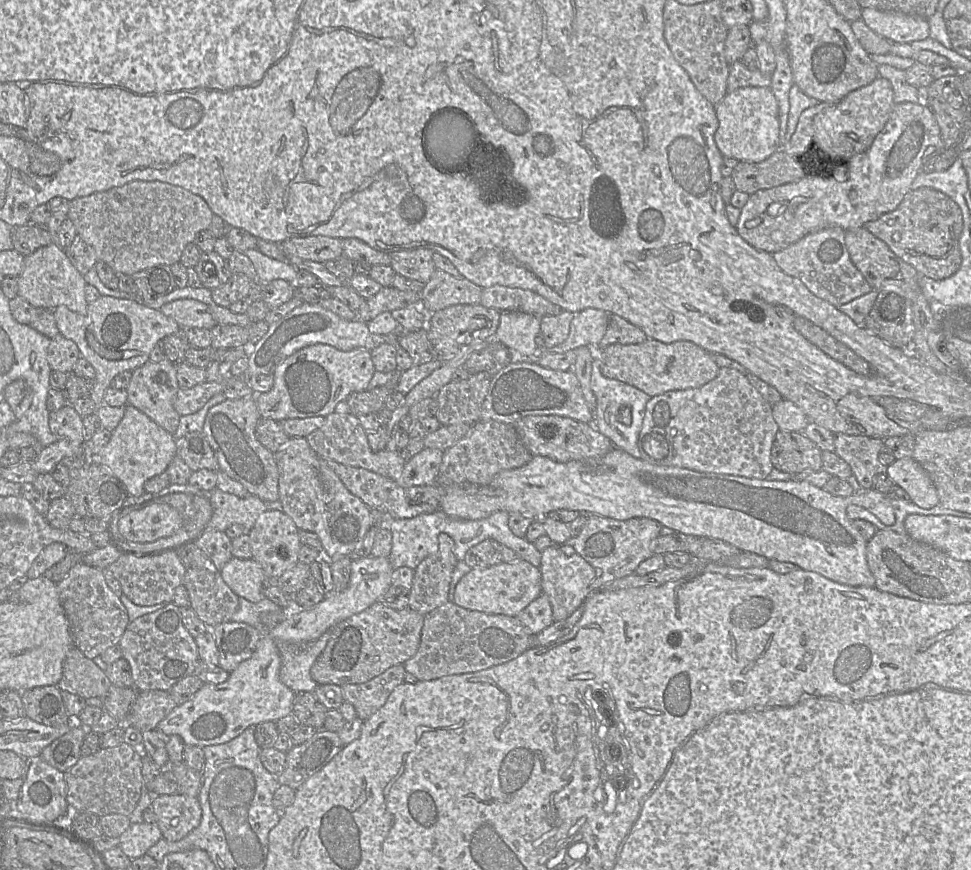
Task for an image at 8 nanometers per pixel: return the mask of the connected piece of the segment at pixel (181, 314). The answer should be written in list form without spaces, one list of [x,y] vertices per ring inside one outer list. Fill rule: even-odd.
[[[194,299],[174,300],[163,305],[160,311],[176,321],[181,329],[206,328],[211,330],[218,324],[210,312],[210,307]]]

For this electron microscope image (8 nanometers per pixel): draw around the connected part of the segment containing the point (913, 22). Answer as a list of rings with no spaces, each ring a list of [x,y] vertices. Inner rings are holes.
[[[862,8],[861,19],[890,43],[911,43],[929,37],[928,19],[917,15]]]

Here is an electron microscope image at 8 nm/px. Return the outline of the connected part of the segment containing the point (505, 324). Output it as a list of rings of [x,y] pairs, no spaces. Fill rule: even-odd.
[[[501,311],[494,339],[517,353],[517,358],[536,358],[535,339],[541,334],[540,318],[519,311]]]

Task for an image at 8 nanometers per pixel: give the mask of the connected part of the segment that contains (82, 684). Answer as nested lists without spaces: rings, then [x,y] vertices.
[[[78,648],[69,650],[63,663],[63,672],[57,686],[60,690],[79,695],[85,699],[104,697],[112,683],[105,672]]]

